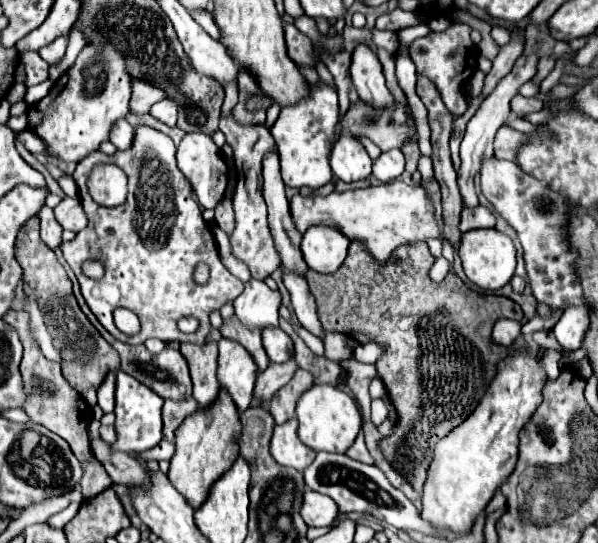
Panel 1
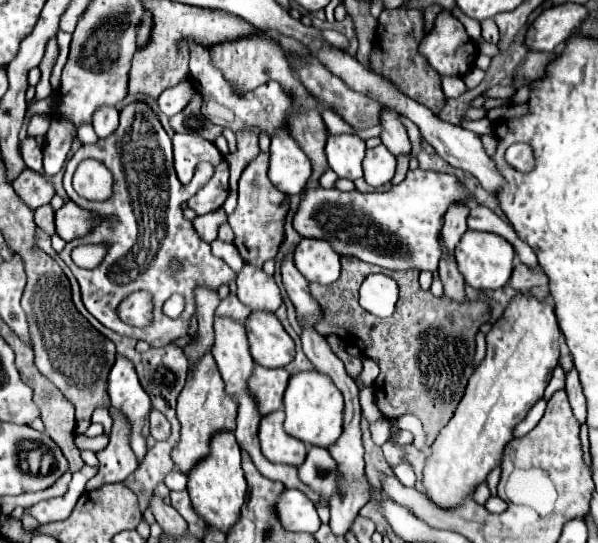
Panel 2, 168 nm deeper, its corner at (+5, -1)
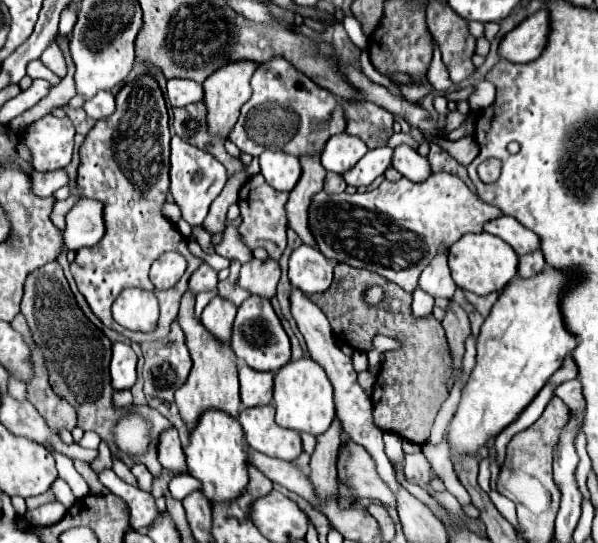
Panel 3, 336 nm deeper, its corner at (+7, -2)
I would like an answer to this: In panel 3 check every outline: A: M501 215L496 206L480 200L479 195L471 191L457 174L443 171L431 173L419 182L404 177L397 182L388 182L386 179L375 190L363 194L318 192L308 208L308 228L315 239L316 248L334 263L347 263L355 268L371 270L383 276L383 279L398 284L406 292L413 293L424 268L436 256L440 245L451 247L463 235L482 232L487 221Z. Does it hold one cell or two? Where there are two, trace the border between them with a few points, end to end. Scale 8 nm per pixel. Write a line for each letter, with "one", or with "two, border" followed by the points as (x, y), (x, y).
A: one

